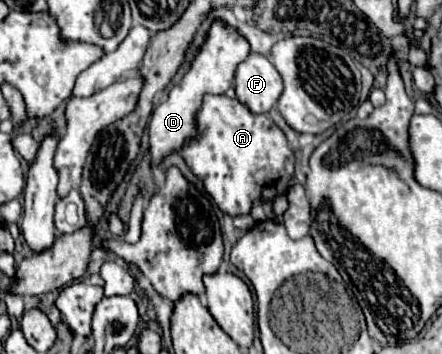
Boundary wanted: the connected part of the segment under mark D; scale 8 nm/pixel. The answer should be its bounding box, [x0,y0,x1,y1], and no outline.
[150,18,250,162]

